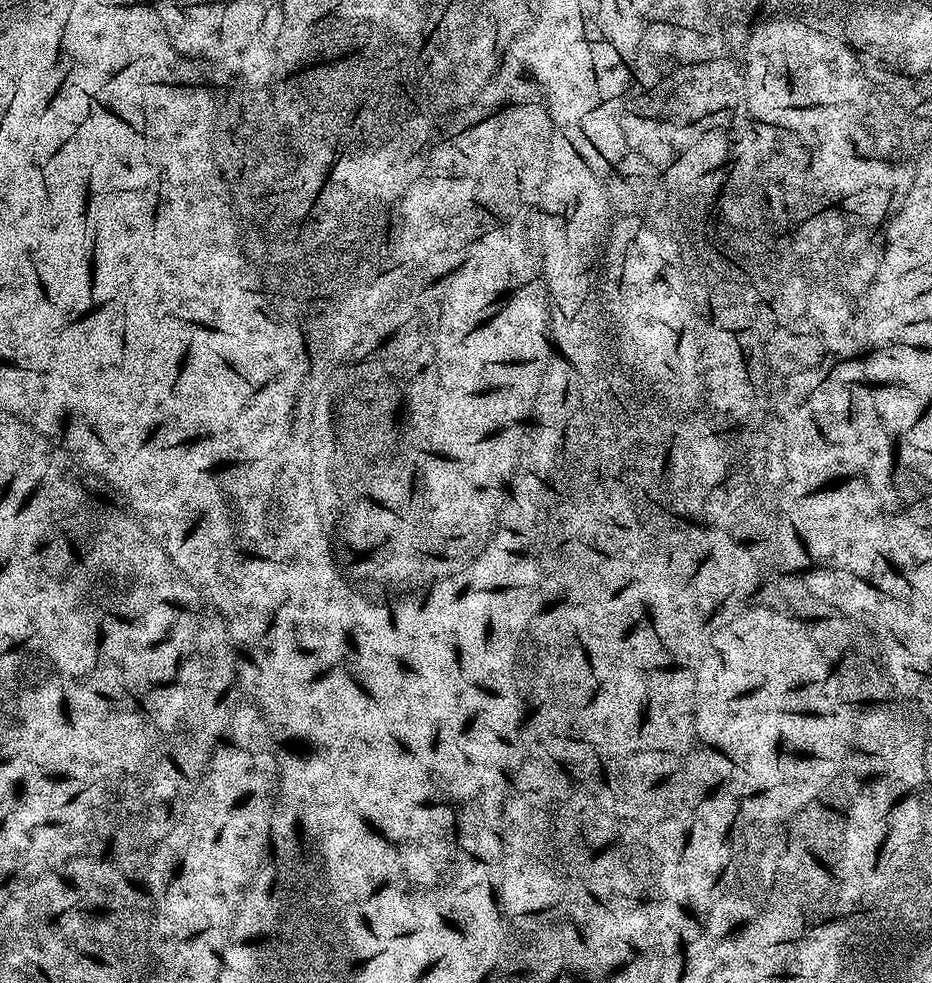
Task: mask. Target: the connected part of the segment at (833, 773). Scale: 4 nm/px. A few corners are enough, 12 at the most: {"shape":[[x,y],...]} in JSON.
{"shape":[[798,618],[711,633],[696,738],[747,819],[845,771],[853,705]]}

